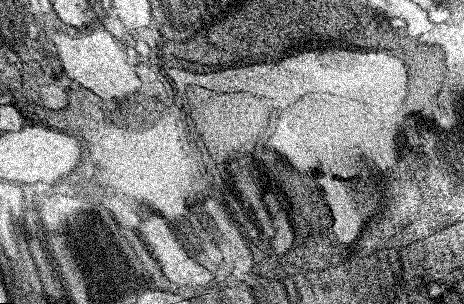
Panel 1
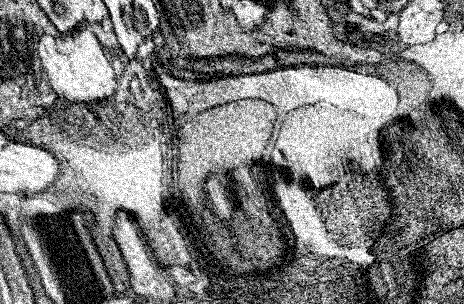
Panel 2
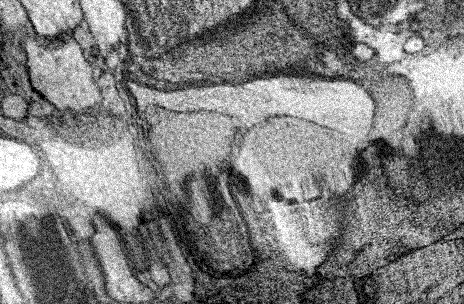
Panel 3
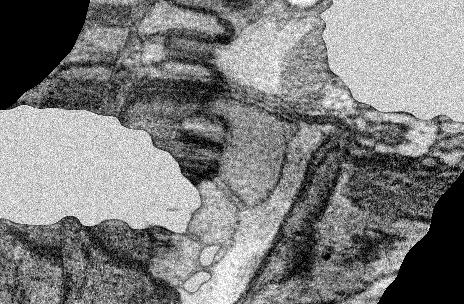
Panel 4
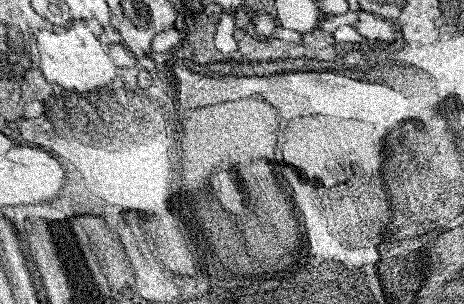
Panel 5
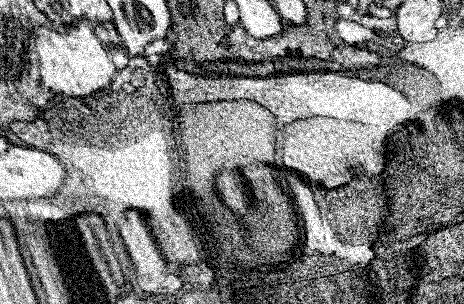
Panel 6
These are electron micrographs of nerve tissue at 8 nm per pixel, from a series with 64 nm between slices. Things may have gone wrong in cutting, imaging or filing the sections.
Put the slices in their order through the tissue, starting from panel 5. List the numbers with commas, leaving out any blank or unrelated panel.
5, 6, 2, 4, 3, 1

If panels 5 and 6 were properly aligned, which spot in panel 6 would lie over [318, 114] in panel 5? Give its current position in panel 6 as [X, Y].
[318, 119]

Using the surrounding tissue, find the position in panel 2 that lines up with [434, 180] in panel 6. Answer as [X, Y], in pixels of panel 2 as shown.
[440, 178]

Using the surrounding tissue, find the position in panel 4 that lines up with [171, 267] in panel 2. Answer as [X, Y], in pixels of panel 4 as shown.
[164, 45]

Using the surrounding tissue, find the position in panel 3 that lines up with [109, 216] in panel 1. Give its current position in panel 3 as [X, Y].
[65, 224]

